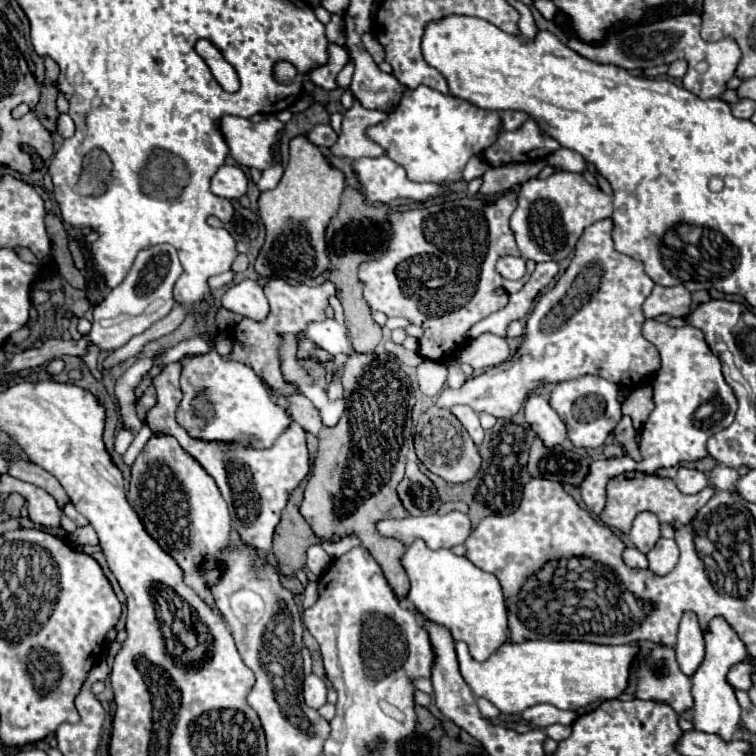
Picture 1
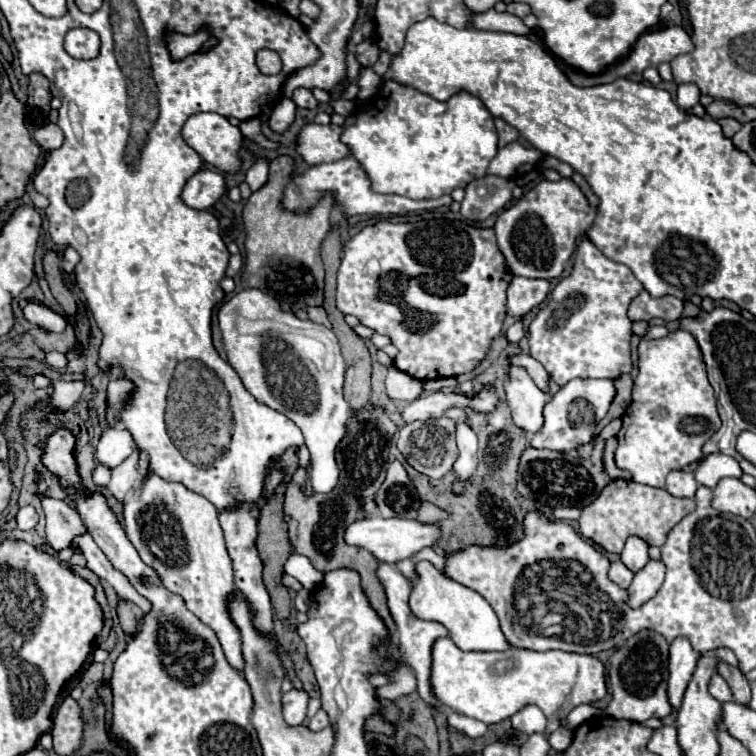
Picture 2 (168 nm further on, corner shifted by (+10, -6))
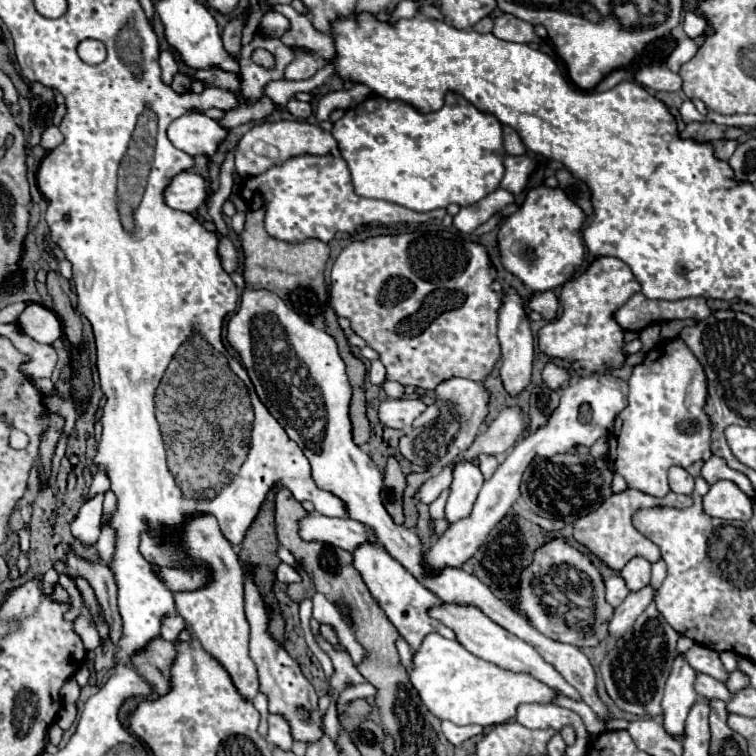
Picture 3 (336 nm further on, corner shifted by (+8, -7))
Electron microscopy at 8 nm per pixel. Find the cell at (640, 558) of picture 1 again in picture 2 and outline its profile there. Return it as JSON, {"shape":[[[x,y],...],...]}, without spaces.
{"shape":[[[618,560],[618,562],[612,562],[610,572],[608,572],[608,578],[610,578],[614,584],[618,584],[620,588],[628,588],[630,582],[632,582],[632,578],[634,578],[634,574],[632,574],[628,568],[624,568],[624,564]]]}

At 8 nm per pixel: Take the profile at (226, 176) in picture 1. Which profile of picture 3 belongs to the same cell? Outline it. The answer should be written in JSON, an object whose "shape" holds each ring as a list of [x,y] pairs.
{"shape":[[[182,171],[166,187],[164,199],[172,209],[194,213],[208,199],[206,181],[194,171]]]}

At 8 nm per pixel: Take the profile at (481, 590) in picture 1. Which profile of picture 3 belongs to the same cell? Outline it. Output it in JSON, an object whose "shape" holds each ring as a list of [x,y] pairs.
{"shape":[[[440,603],[436,607],[430,607],[428,615],[434,617],[434,619],[438,619],[438,621],[442,621],[446,627],[450,627],[456,633],[456,639],[462,643],[462,647],[468,649],[472,655],[476,655],[480,659],[486,659],[490,663],[496,663],[496,665],[500,665],[504,669],[510,669],[510,671],[530,673],[538,681],[542,681],[548,687],[556,689],[558,693],[562,693],[566,697],[572,697],[572,699],[580,699],[578,691],[572,685],[568,685],[564,681],[564,677],[552,665],[548,665],[546,661],[542,661],[542,657],[530,645],[526,645],[526,641],[514,637],[512,633],[506,633],[506,629],[502,629],[500,625],[494,625],[494,621],[490,621],[490,617],[486,617],[476,605]]]}

